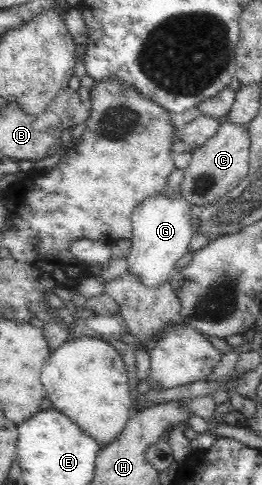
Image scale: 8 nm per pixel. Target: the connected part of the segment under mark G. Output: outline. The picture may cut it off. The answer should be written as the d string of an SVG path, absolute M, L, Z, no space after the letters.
M160 192L156 197L146 197L131 215L133 232L131 247L126 258L127 272L137 274L142 285L155 289L166 285L176 271L176 263L189 251L189 241L194 232L190 227L188 209L192 207L184 197L168 198Z

